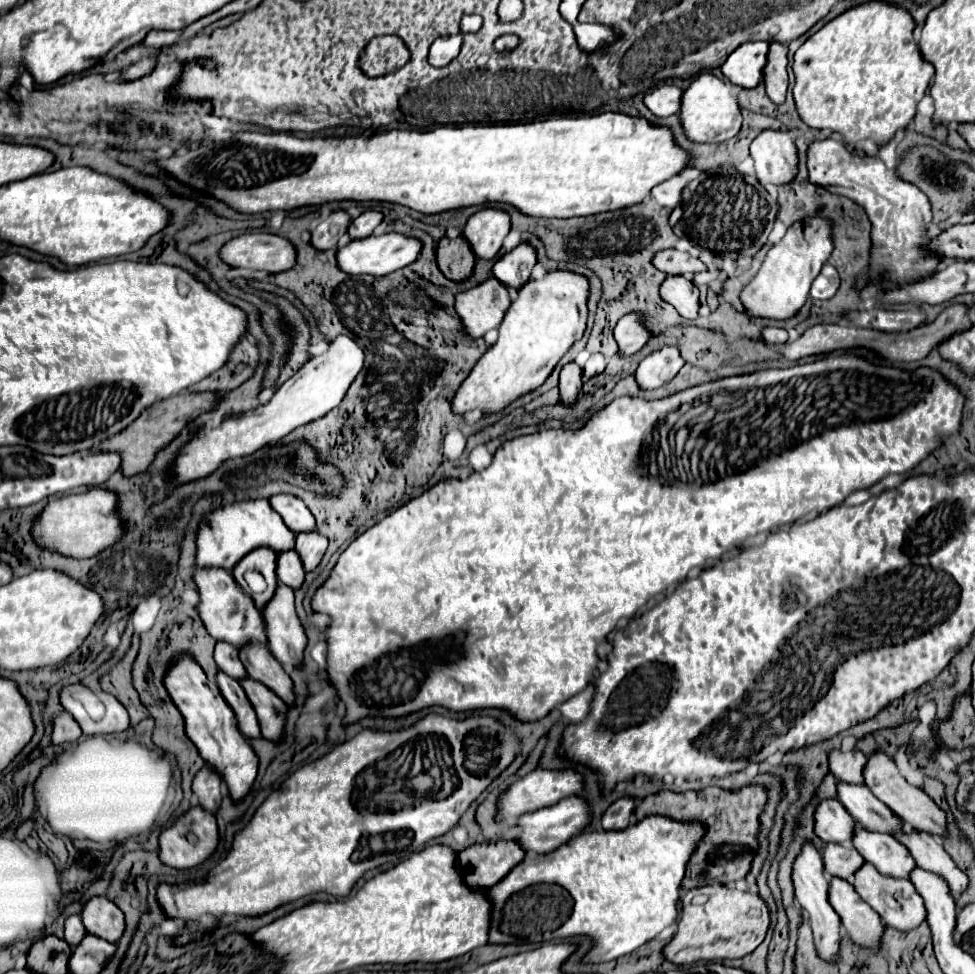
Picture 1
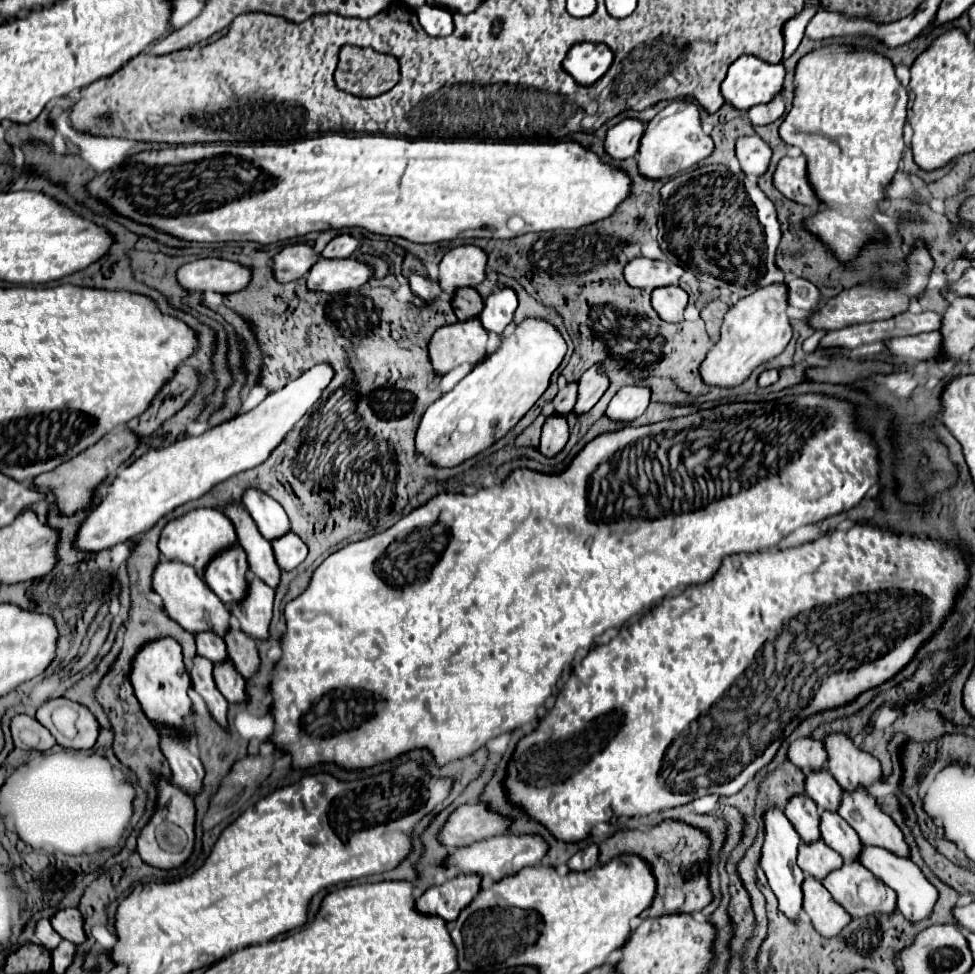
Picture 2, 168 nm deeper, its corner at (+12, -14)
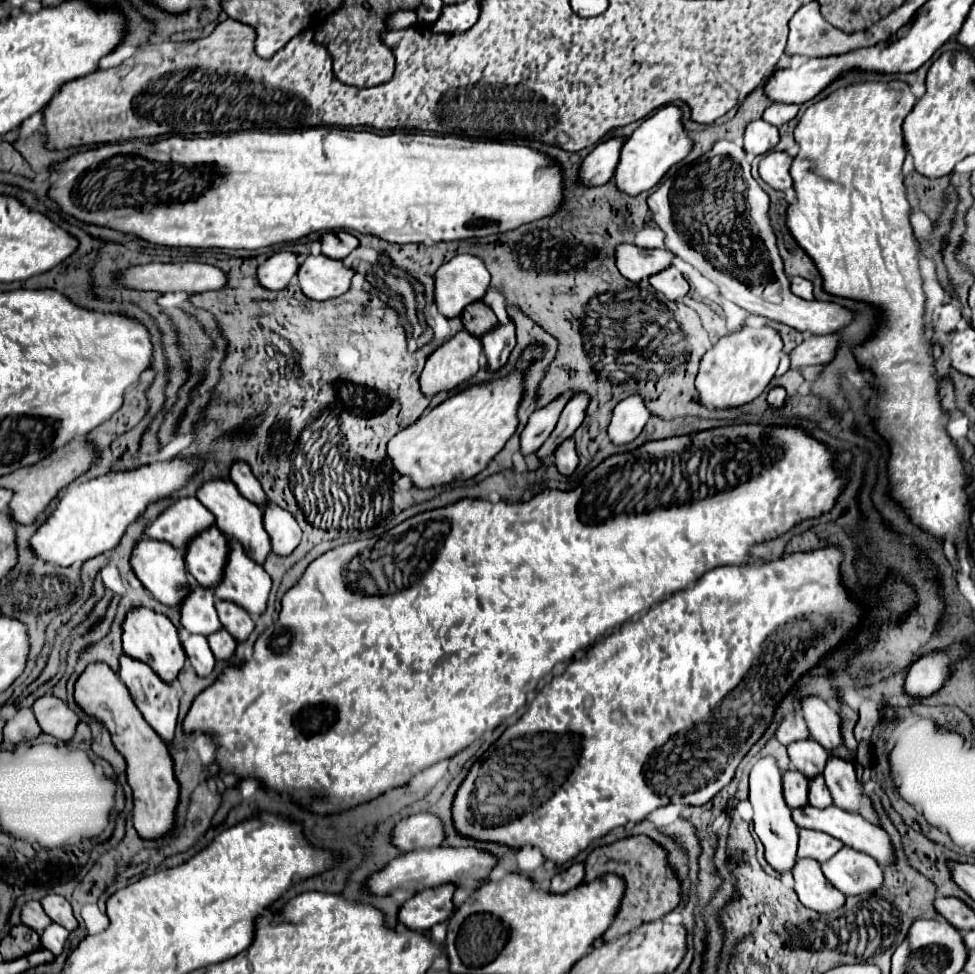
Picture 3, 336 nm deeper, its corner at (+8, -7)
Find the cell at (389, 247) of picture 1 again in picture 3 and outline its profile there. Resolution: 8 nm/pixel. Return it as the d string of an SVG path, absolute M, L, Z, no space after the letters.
M309 255L297 273L303 293L315 301L343 295L351 287L353 275L353 267L345 267L343 261L335 261L325 255Z

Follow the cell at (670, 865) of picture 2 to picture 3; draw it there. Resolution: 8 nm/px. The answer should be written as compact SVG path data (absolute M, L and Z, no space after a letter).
M647 835L627 837L627 839L611 843L611 845L593 849L589 853L589 857L585 859L585 881L597 879L603 873L621 875L627 881L627 893L625 893L625 899L621 903L615 923L597 941L597 945L617 939L619 935L625 935L643 923L657 921L681 903L681 881L679 881L675 869L671 869L671 865L667 865L667 851Z

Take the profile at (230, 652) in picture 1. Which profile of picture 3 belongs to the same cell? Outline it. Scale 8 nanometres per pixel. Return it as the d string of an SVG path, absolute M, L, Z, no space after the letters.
M197 585L195 591L191 591L191 597L181 603L181 623L189 633L197 635L213 635L223 629L213 607L213 593L209 589Z

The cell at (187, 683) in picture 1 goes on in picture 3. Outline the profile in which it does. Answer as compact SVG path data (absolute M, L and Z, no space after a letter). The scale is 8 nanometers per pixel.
M141 607L141 609L133 611L131 615L127 615L127 619L123 623L123 651L131 659L147 663L155 671L155 675L165 683L175 681L177 675L185 669L187 655L179 641L177 627L165 615L155 613L151 609Z

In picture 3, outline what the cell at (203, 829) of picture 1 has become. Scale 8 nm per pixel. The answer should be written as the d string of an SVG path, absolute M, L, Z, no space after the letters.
M101 663L99 665L89 665L85 669L85 673L77 679L75 701L89 715L93 715L97 721L105 723L105 727L113 735L115 747L121 751L121 755L125 755L125 761L127 761L127 781L133 787L133 797L135 797L133 825L135 825L139 837L141 839L161 839L167 833L171 833L175 829L175 809L179 805L179 791L181 791L181 785L179 785L179 781L175 777L175 769L173 769L173 757L171 757L169 749L165 747L165 743L159 739L159 735L155 735L155 731L151 731L151 727L147 727L145 719L139 715L137 707L131 703L131 695L127 695L127 687L121 685L119 675L115 675L107 665L101 665Z

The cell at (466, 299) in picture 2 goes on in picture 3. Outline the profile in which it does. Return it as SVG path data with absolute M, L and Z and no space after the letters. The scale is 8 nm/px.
M473 301L461 313L461 321L463 321L465 329L471 331L471 335L481 337L483 331L489 331L491 327L495 327L497 317L495 317L495 313L493 313L493 309L489 305L485 305L483 301Z

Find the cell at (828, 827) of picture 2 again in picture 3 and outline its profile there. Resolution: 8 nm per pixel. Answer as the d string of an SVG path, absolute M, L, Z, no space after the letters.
M819 777L819 779L813 779L813 781L809 783L809 787L811 787L811 797L809 797L809 803L811 803L813 807L825 809L825 807L833 805L831 793L829 793L829 789L827 789L827 785L823 783L823 779L821 779L821 777Z

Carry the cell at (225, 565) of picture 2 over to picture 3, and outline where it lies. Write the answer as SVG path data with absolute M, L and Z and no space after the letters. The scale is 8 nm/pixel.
M219 527L199 533L187 547L187 571L203 585L217 587L223 579L231 547L227 535Z

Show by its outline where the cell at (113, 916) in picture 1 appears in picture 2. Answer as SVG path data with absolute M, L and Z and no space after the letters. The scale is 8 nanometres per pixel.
M77 908L57 910L51 916L51 926L57 934L61 934L61 938L65 938L73 944L81 944L87 940L85 932L83 932L83 918L81 918Z

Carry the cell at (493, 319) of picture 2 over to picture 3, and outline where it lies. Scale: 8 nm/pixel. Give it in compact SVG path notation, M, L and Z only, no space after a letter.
M509 319L507 323L497 323L491 331L487 331L483 337L483 351L487 355L487 365L491 371L499 369L507 363L509 353L515 347L515 323Z

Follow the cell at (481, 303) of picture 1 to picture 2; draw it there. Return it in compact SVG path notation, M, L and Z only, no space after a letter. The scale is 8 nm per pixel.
M477 318L439 328L429 342L429 358L437 376L445 376L461 364L477 364L487 354L489 334Z

